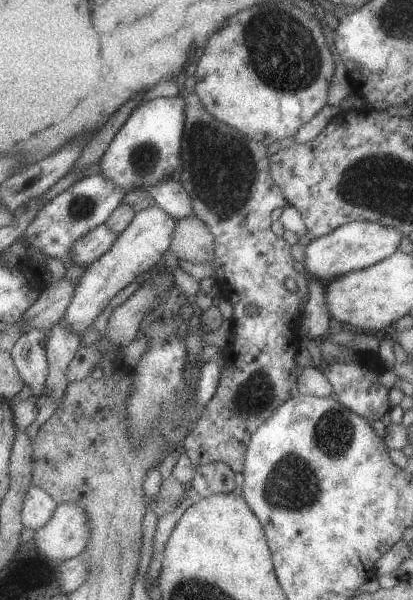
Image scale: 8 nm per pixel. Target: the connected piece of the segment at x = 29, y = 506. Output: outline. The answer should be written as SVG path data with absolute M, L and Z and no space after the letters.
M30 485L23 498L20 511L20 520L23 527L36 532L52 518L58 503L40 487Z

